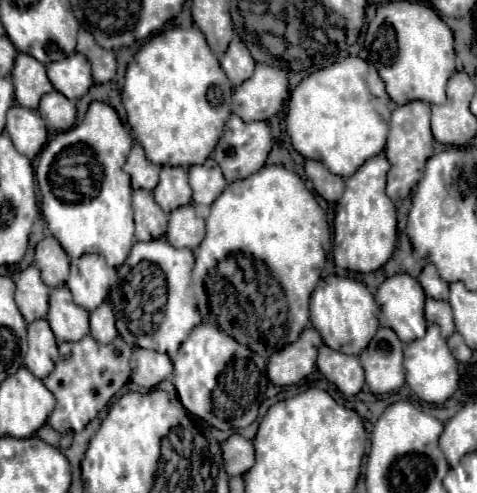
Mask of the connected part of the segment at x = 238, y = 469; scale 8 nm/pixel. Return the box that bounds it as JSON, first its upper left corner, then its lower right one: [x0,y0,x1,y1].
[222,435,254,475]

